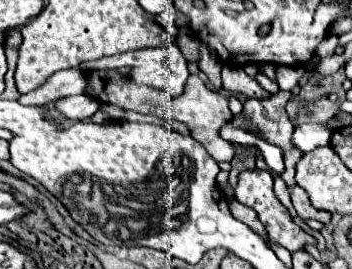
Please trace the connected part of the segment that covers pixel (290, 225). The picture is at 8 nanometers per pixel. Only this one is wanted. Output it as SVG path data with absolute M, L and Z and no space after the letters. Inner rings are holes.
M246 169L246 171L242 171L238 175L238 185L234 187L234 191L236 191L236 199L242 205L246 205L246 207L250 207L250 209L254 209L258 213L258 219L264 223L270 239L276 241L276 243L280 243L282 247L286 247L290 253L298 251L298 249L304 249L304 243L316 243L314 237L310 237L306 231L302 231L292 221L288 209L278 201L278 197L274 195L272 187L274 187L274 179L272 179L270 171L266 171L266 169L252 169L252 171L248 171Z

